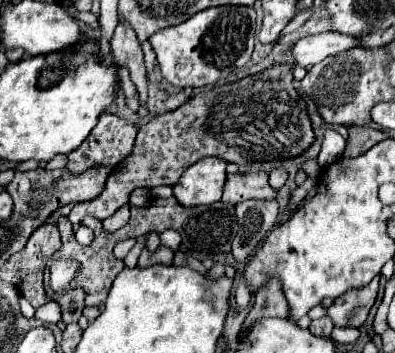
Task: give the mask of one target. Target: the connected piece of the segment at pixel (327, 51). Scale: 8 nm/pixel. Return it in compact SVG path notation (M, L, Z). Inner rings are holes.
M319 33L319 35L309 35L295 41L289 47L289 53L293 55L295 65L311 69L315 63L323 61L323 57L329 57L353 47L359 47L359 41L355 41L355 37L347 37L341 33Z

